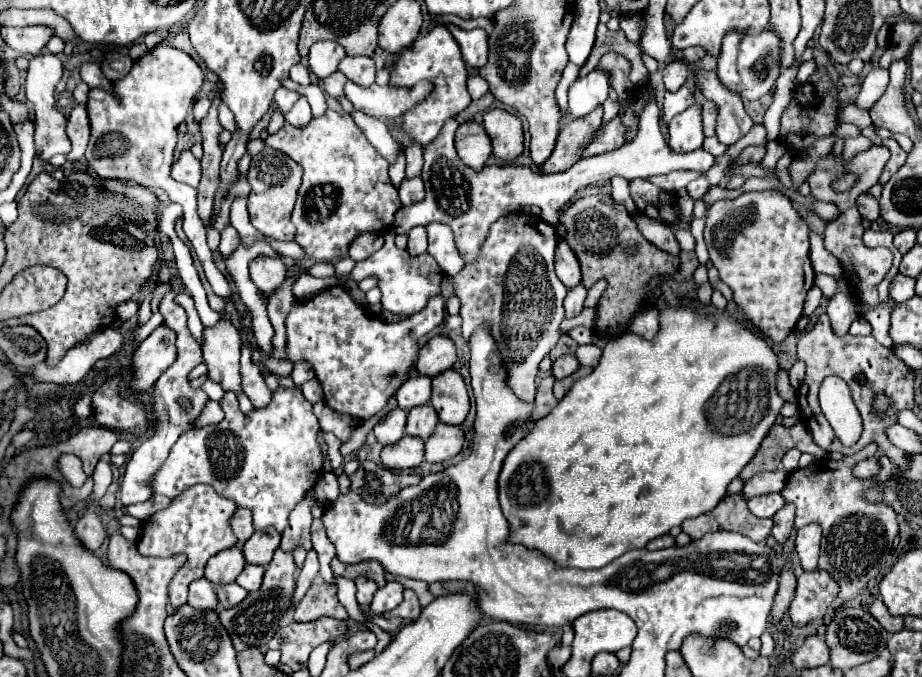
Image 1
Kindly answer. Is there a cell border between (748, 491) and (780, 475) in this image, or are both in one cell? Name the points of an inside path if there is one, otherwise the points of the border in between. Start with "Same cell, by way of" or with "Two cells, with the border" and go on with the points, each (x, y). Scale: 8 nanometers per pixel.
Same cell, by way of (764, 484)

